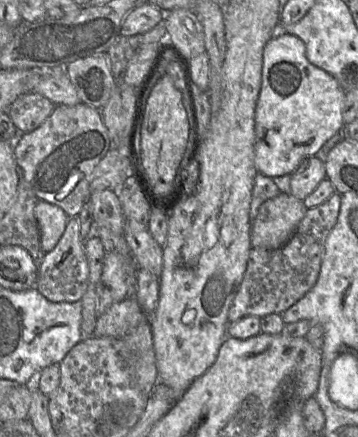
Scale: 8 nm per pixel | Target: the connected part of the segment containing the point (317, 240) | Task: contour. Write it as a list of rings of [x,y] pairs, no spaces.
[[[336,191],[321,205],[308,209],[289,241],[277,249],[252,247],[247,268],[240,288],[235,295],[228,313],[228,322],[236,322],[246,316],[262,318],[268,314],[281,314],[301,299],[317,282],[321,261],[328,235],[336,224],[341,205],[341,195]]]

